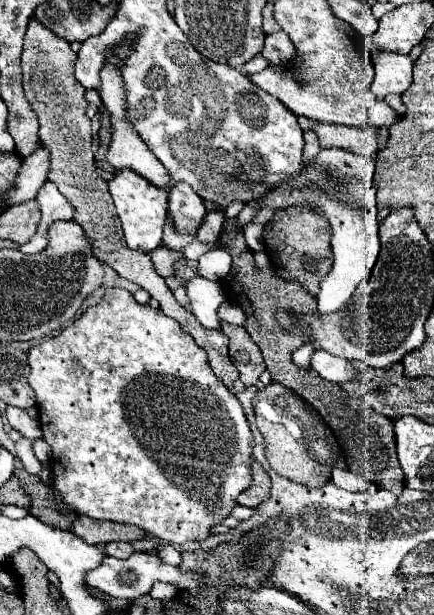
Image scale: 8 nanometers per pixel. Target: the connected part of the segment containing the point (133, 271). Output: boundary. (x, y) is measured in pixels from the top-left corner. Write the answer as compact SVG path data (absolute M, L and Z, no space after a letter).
M36 17L30 19L28 31L24 37L24 51L22 51L22 75L24 75L24 93L30 101L34 113L40 121L40 141L42 145L48 145L52 155L52 165L48 179L58 187L58 191L74 205L76 217L74 221L82 225L86 237L92 241L92 247L96 249L96 255L100 261L110 265L122 279L132 281L146 289L158 303L160 311L166 317L172 317L180 323L180 327L196 341L198 347L202 347L208 353L208 363L214 371L214 375L232 389L234 381L238 379L238 371L234 369L230 357L228 357L228 337L224 337L218 329L206 329L200 325L200 321L178 305L176 297L164 283L164 277L160 277L154 271L154 265L146 253L136 253L124 245L124 235L120 229L120 221L116 217L116 209L112 205L112 197L108 193L108 183L96 173L94 169L94 153L90 149L92 145L92 123L86 117L86 99L84 99L84 87L74 77L74 61L76 53L70 49L70 43L58 35L54 35L50 29L46 29Z

